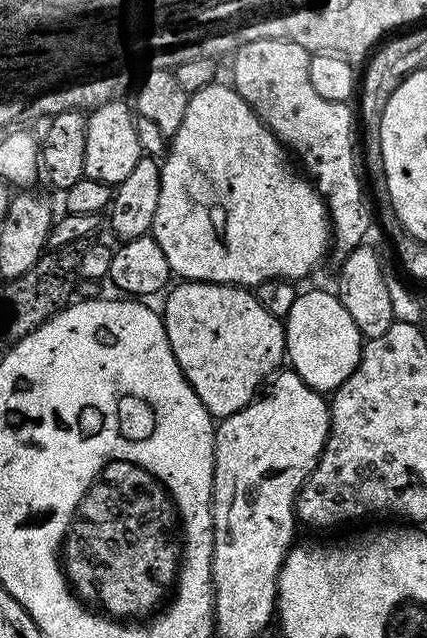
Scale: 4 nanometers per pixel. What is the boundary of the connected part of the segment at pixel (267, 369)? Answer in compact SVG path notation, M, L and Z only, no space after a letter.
M181 280L176 284L177 287L174 285L164 295L163 317L171 352L207 412L217 420L226 418L254 401L270 375L282 365L280 362L286 357L285 327L282 319L271 316L271 312L267 312L267 308L259 304L252 289L244 286L222 286L219 282Z

